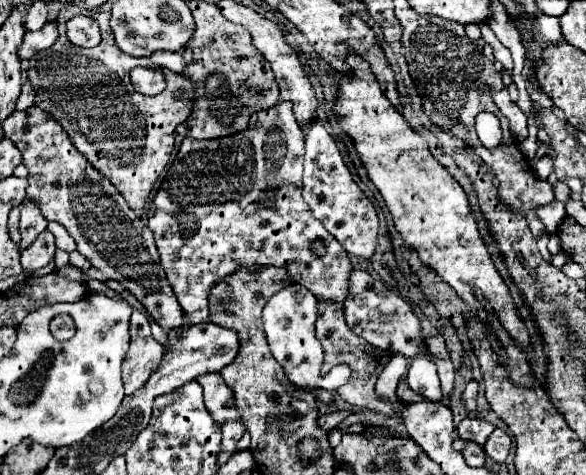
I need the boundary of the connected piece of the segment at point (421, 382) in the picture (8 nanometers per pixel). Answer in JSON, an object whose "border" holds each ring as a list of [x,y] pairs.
{"border":[[[420,335],[420,341],[422,341],[420,353],[416,357],[412,357],[406,379],[408,379],[408,385],[412,387],[412,391],[424,395],[428,401],[440,401],[442,391],[440,391],[440,381],[436,375],[436,363],[428,355],[430,351],[428,351],[424,335]]]}

